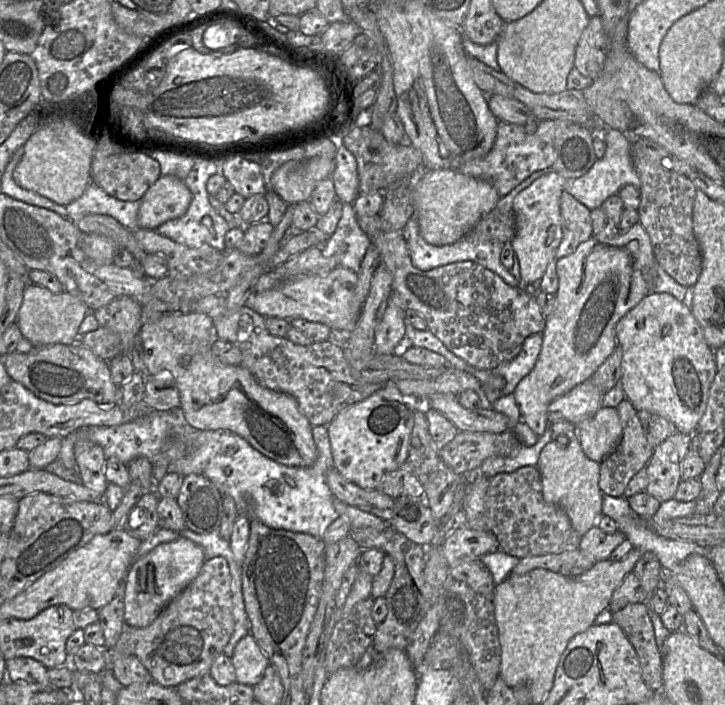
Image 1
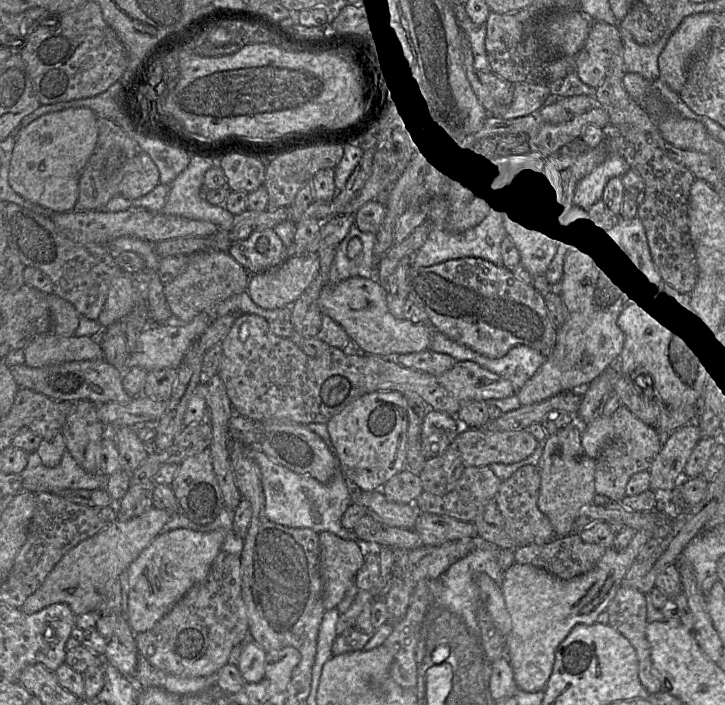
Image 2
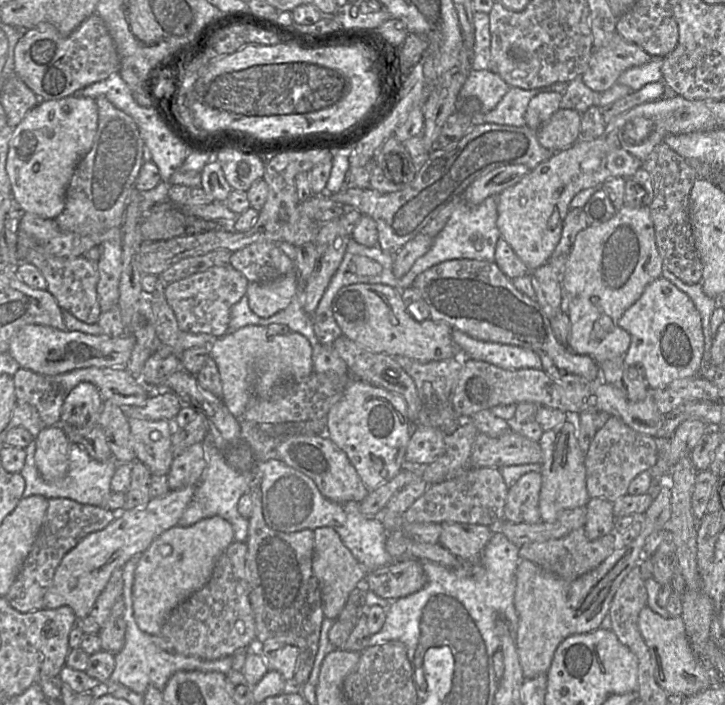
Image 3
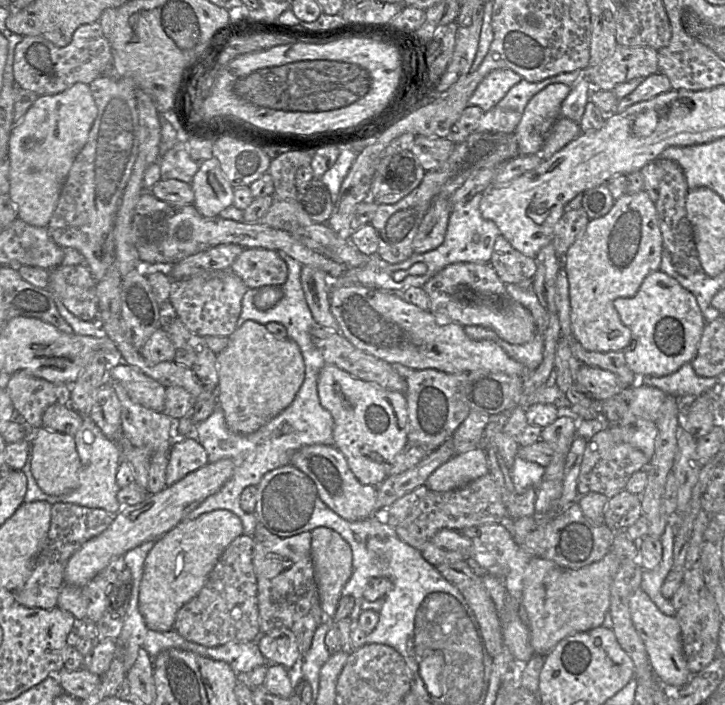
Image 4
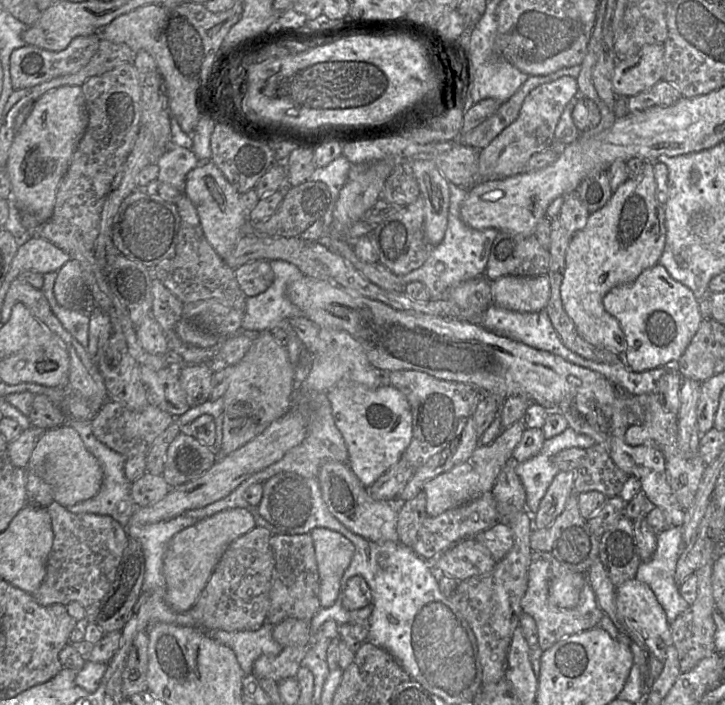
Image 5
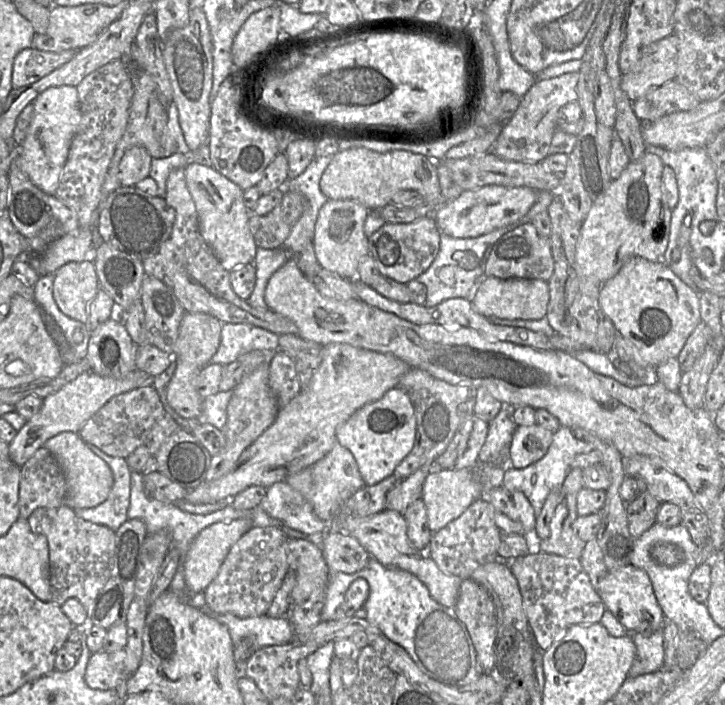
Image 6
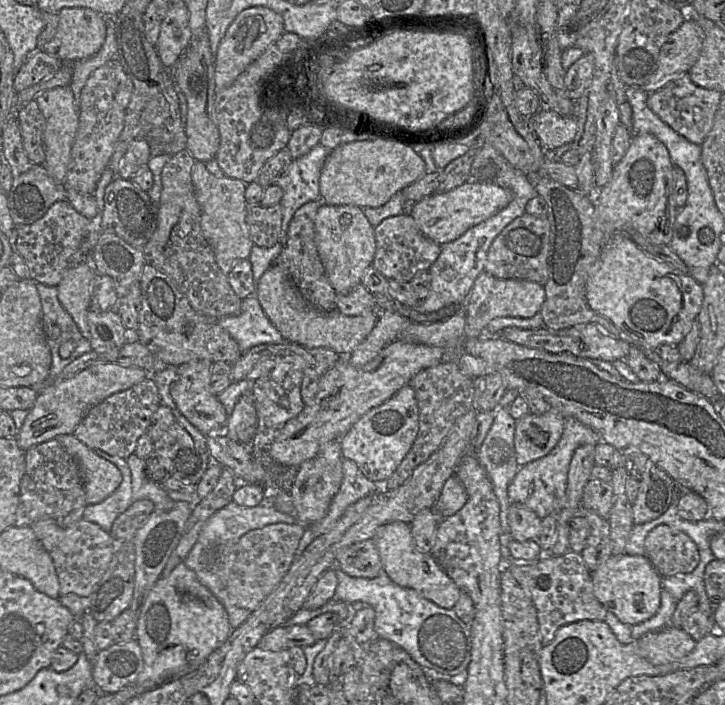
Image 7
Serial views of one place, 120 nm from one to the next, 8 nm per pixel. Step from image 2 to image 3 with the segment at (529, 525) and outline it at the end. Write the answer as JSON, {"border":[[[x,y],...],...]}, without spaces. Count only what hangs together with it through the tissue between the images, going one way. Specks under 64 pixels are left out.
{"border":[[[531,471],[508,488],[503,512],[506,521],[515,524],[537,524],[542,521],[538,507],[541,480],[540,472]]]}

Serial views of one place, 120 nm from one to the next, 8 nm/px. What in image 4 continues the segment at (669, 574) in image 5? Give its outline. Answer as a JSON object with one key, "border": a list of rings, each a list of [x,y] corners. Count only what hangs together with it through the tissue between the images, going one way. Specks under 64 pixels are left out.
{"border":[[[670,520],[660,538],[662,544],[662,559],[660,564],[653,570],[644,570],[640,588],[649,596],[658,609],[667,616],[674,616],[676,609],[670,599],[661,594],[661,587],[667,575],[673,568],[673,548],[675,539],[675,525]]]}

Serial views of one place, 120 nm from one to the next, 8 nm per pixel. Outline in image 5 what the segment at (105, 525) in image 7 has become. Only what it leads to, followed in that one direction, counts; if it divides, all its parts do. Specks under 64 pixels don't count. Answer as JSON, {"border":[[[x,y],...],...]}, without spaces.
{"border":[[[67,419],[65,424],[68,424],[75,429],[85,448],[97,459],[103,470],[103,481],[99,492],[90,499],[65,508],[74,514],[93,513],[111,516],[122,527],[126,526],[136,507],[130,494],[132,482],[130,482],[124,475],[124,463],[126,457],[110,449],[95,437],[92,431],[91,420]]]}

